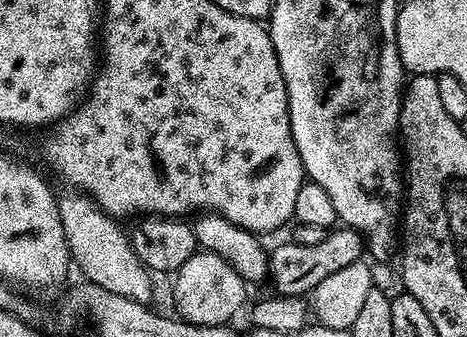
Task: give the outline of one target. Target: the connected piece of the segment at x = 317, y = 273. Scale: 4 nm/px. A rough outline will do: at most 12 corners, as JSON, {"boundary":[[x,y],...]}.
{"boundary":[[346,225],[318,245],[288,241],[269,255],[274,294],[306,296],[360,262],[365,239]]}

